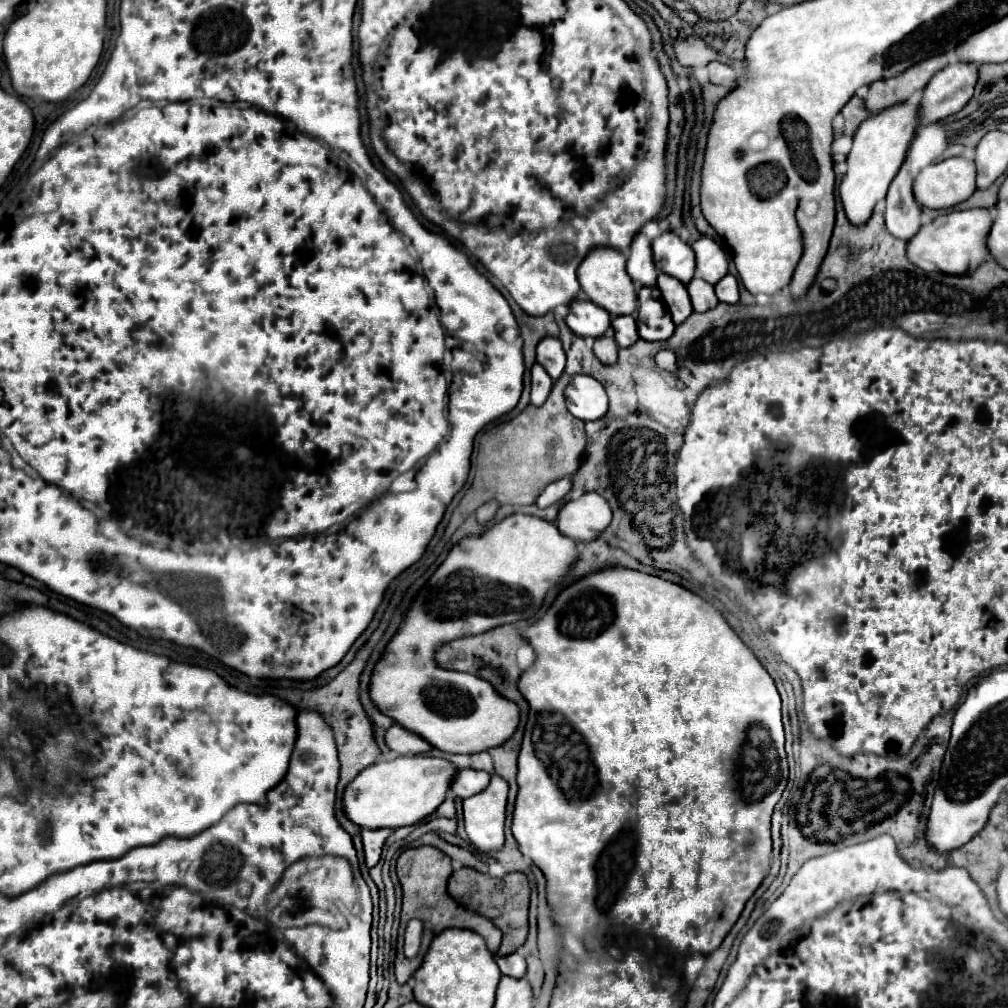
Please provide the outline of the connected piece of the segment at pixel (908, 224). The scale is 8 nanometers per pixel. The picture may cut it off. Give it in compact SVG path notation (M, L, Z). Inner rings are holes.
M908 159L904 161L898 175L890 183L890 189L886 195L884 219L886 219L888 231L902 241L908 241L920 229L920 207L914 203L912 179L908 173Z

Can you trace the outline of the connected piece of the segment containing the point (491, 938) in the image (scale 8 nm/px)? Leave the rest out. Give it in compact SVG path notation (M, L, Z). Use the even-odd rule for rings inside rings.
M422 845L422 847L416 847L416 849L406 849L396 861L396 873L398 873L398 879L400 879L400 885L402 885L402 917L400 917L400 937L398 937L398 953L396 953L396 959L394 959L394 973L396 973L396 979L398 979L400 985L410 981L412 973L420 967L430 941L440 931L444 931L448 927L462 927L462 929L476 931L478 935L484 937L488 951L496 955L496 951L500 947L502 931L484 915L458 905L456 899L452 899L446 891L446 883L448 883L448 877L452 873L452 865L450 865L448 855L444 855L440 849L428 847L428 845ZM410 919L420 919L424 923L422 947L420 947L420 953L414 959L406 959L404 953L402 953L402 935L404 935L406 923Z

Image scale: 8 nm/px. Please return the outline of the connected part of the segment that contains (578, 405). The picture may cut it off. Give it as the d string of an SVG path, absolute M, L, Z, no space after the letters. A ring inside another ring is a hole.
M574 375L564 389L564 397L568 411L582 421L600 419L608 411L608 395L604 387L590 375Z

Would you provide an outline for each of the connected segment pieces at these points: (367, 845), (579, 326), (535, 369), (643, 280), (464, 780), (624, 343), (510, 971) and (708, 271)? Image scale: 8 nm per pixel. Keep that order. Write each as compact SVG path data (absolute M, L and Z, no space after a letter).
M362 829L362 843L364 843L364 859L366 859L366 867L374 867L380 859L380 851L382 845L386 841L386 837L390 835L390 829Z
M574 299L568 305L566 325L580 337L596 339L596 337L602 337L604 331L610 327L610 315L606 309L590 303L590 301Z
M540 363L532 365L532 405L544 403L548 397L548 391L552 389L552 377L546 373L546 369Z
M640 231L634 235L628 255L628 275L636 283L636 287L650 287L656 285L656 267L652 259L650 239Z
M460 769L450 781L450 789L454 795L466 799L476 793L480 793L488 785L490 775L486 771L474 771L474 769Z
M620 315L620 317L614 317L612 319L612 329L614 329L614 337L616 337L616 343L620 347L630 347L634 345L640 335L636 331L636 321L632 315Z
M510 953L510 955L496 955L496 963L502 971L502 975L508 977L524 977L526 975L526 961L520 953Z
M700 237L692 243L696 253L696 277L716 285L728 273L728 259L720 245L710 237Z

